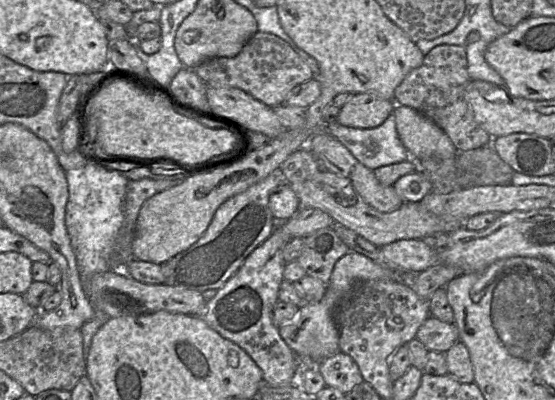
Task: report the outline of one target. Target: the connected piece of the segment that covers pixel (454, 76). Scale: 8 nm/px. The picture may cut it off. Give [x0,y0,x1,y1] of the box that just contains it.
[393,45,493,152]

